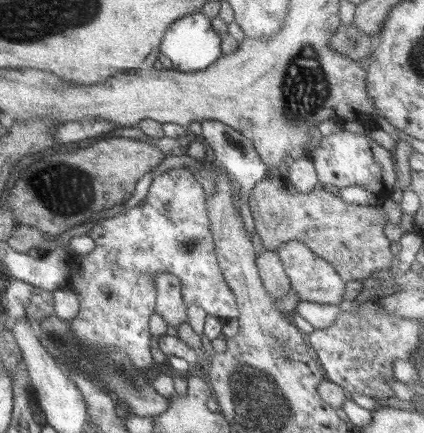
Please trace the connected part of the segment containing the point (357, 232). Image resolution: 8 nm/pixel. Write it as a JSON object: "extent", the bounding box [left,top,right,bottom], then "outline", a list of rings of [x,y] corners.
{"extent":[248,175,396,281],"outline":[[[270,175],[255,187],[248,207],[263,249],[275,251],[288,241],[301,241],[334,265],[344,281],[361,281],[370,277],[372,271],[378,273],[378,269],[387,274],[395,266],[396,254],[384,234],[389,218],[383,207],[347,203],[338,194],[325,191],[321,185],[304,194],[286,179]]]}

